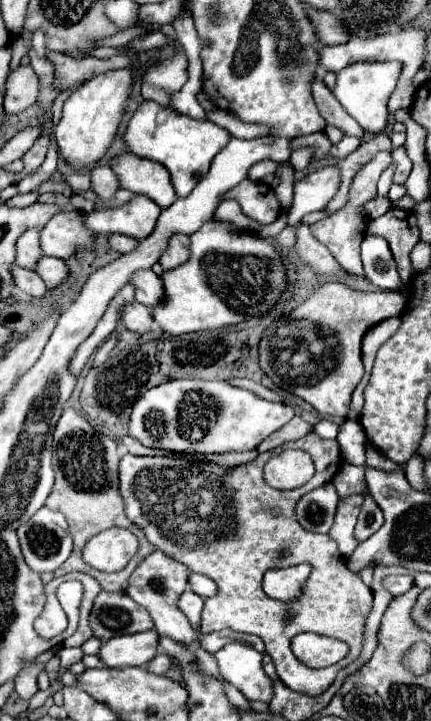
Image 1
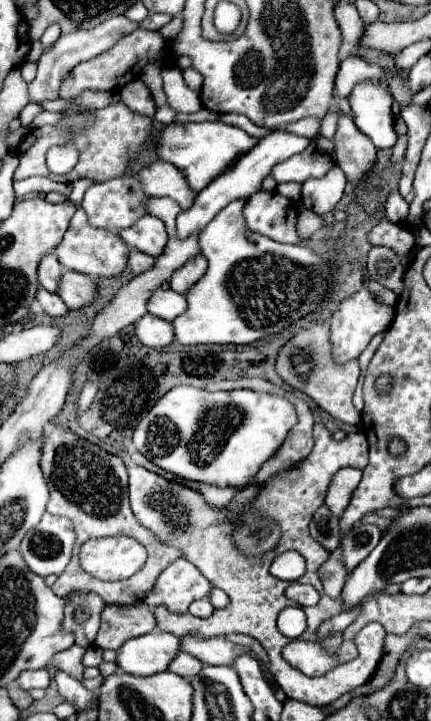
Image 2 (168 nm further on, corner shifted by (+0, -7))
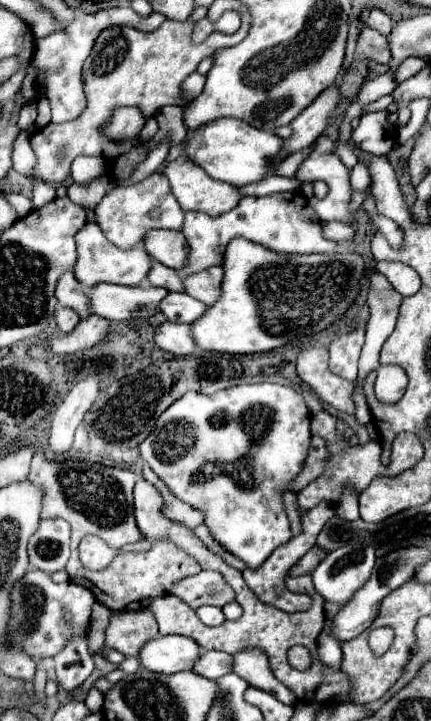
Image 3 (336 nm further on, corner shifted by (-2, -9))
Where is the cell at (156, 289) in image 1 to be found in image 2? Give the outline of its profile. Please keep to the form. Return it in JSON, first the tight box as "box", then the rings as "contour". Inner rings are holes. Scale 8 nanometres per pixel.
{"box":[147,289,187,321],"contour":[[[157,289],[151,295],[151,301],[147,301],[147,309],[149,309],[149,313],[153,313],[165,321],[173,321],[175,317],[185,313],[187,299],[185,299],[185,295],[175,293],[173,289]]]}

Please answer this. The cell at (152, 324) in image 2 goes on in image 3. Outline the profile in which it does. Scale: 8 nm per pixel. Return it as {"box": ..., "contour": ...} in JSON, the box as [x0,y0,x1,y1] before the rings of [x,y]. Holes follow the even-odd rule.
{"box":[153,321,195,357],"contour":[[[163,321],[155,329],[153,339],[159,349],[163,349],[171,355],[177,355],[177,357],[185,357],[195,351],[195,341],[191,337],[191,329],[189,329],[189,325],[183,325],[183,323]]]}

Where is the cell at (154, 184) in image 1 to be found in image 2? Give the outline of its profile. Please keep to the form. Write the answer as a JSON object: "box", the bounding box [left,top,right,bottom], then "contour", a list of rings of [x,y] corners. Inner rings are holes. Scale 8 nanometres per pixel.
{"box":[137,161,197,209],"contour":[[[155,161],[149,167],[143,167],[137,177],[151,197],[171,197],[183,209],[189,209],[197,197],[197,191],[191,191],[183,171],[167,161]]]}

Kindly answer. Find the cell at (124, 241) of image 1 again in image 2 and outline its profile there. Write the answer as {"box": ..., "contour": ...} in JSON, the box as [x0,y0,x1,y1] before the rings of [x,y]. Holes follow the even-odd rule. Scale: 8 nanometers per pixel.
{"box":[129,249,155,275],"contour":[[[133,249],[133,251],[131,251],[131,257],[129,257],[129,267],[131,267],[131,271],[133,271],[135,275],[141,275],[143,271],[151,269],[153,265],[155,265],[155,257],[145,255],[145,253],[137,251],[137,249]]]}

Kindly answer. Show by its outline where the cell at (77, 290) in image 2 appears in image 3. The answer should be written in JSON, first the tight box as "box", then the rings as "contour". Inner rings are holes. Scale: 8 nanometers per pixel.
{"box":[89,283,169,321],"contour":[[[97,283],[93,285],[89,295],[89,311],[91,315],[101,315],[109,321],[123,321],[129,317],[149,317],[157,311],[161,299],[169,291],[161,287],[123,287]]]}

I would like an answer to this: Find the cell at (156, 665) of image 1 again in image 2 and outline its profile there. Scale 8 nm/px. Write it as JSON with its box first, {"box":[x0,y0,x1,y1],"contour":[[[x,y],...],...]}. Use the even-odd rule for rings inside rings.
{"box":[169,653,205,679],"contour":[[[179,653],[179,657],[175,657],[175,661],[169,665],[169,671],[177,673],[177,675],[181,675],[181,677],[191,679],[191,677],[195,677],[203,667],[205,667],[205,663],[199,661],[197,657],[193,657],[193,655],[189,655],[189,653]]]}

